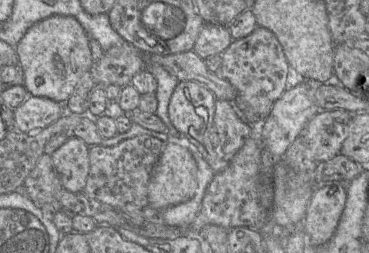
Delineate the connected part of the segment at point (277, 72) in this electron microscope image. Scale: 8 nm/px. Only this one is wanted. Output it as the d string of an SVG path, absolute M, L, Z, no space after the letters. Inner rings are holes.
M257 26L248 36L233 40L222 53L222 65L215 73L226 79L237 91L233 107L248 124L265 121L274 103L287 90L289 64L276 35Z

